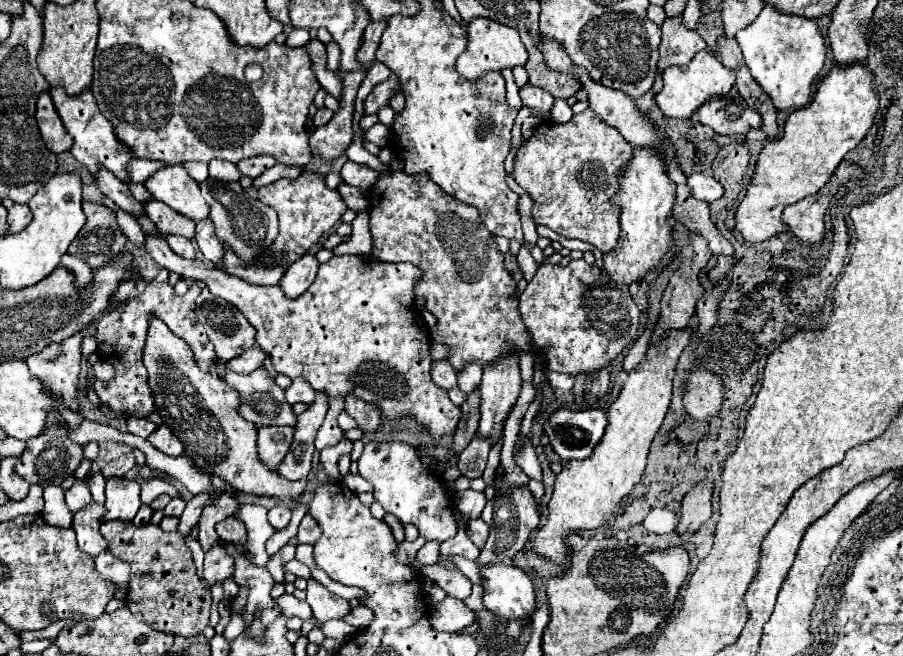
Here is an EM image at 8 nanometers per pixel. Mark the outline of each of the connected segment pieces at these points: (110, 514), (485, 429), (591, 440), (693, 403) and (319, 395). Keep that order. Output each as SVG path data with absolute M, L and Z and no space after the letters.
M128 478L106 480L104 520L132 520L140 508L140 484Z
M510 356L510 360L498 360L494 368L484 368L480 384L480 436L490 438L492 442L498 440L502 432L502 422L518 398L520 384L522 380L518 356Z
M560 408L544 422L544 434L562 460L584 460L600 442L606 424L604 410Z
M696 370L692 372L690 382L686 384L684 408L692 418L708 420L720 410L722 394L724 394L724 386L720 378L716 378L710 372Z
M316 392L314 402L308 406L306 412L298 416L294 426L294 442L278 466L278 474L286 480L302 480L310 472L312 454L314 454L314 438L316 432L328 412L328 396L326 392Z

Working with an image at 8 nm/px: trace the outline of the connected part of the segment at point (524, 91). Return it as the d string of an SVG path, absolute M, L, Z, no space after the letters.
M526 84L520 88L520 98L524 106L530 106L534 110L534 116L540 118L540 114L548 112L552 108L554 98L544 90L544 88L534 88L534 84Z

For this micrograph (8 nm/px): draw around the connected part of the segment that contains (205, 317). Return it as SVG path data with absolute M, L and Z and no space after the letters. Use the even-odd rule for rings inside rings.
M204 288L196 300L196 316L206 328L220 360L232 360L254 344L256 332L242 312L226 300L212 296L208 288Z

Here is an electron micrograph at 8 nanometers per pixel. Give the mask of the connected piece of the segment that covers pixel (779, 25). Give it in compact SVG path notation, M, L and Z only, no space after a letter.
M766 4L756 20L736 34L736 42L742 48L754 80L772 98L778 110L798 110L810 102L810 86L824 68L826 58L826 44L816 18L776 12L774 6Z

